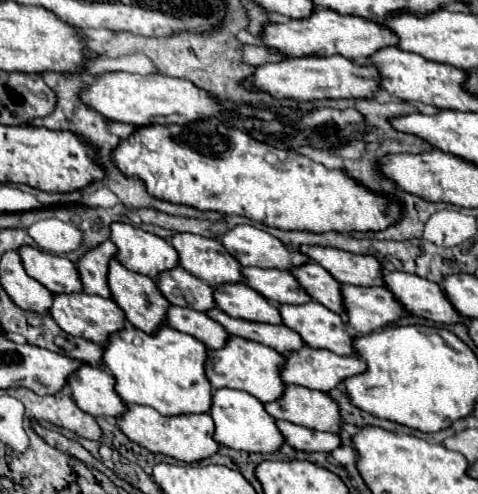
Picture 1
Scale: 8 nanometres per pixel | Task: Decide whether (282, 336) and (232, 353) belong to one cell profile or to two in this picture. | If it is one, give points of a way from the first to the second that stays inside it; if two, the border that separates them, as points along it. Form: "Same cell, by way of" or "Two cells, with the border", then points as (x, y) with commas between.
Two cells, with the border (229, 336), (240, 336), (242, 339), (256, 341), (256, 343), (261, 343), (266, 347), (272, 347), (272, 349), (276, 349), (276, 351), (285, 354)

